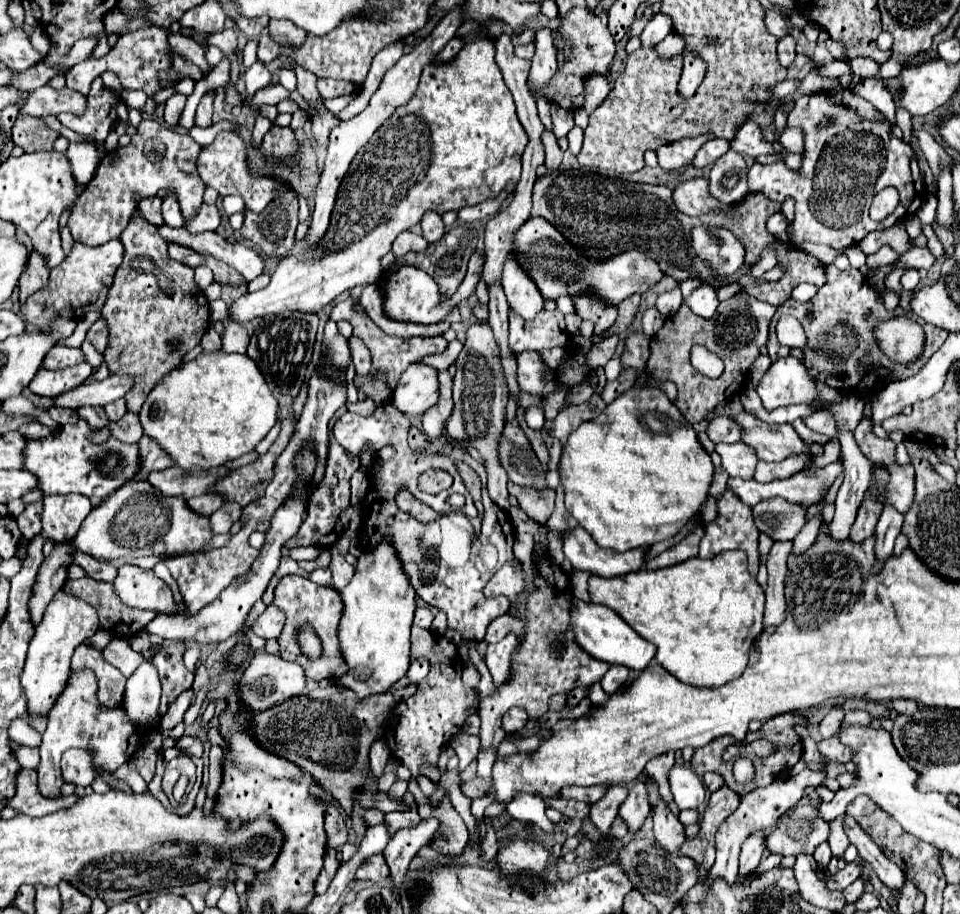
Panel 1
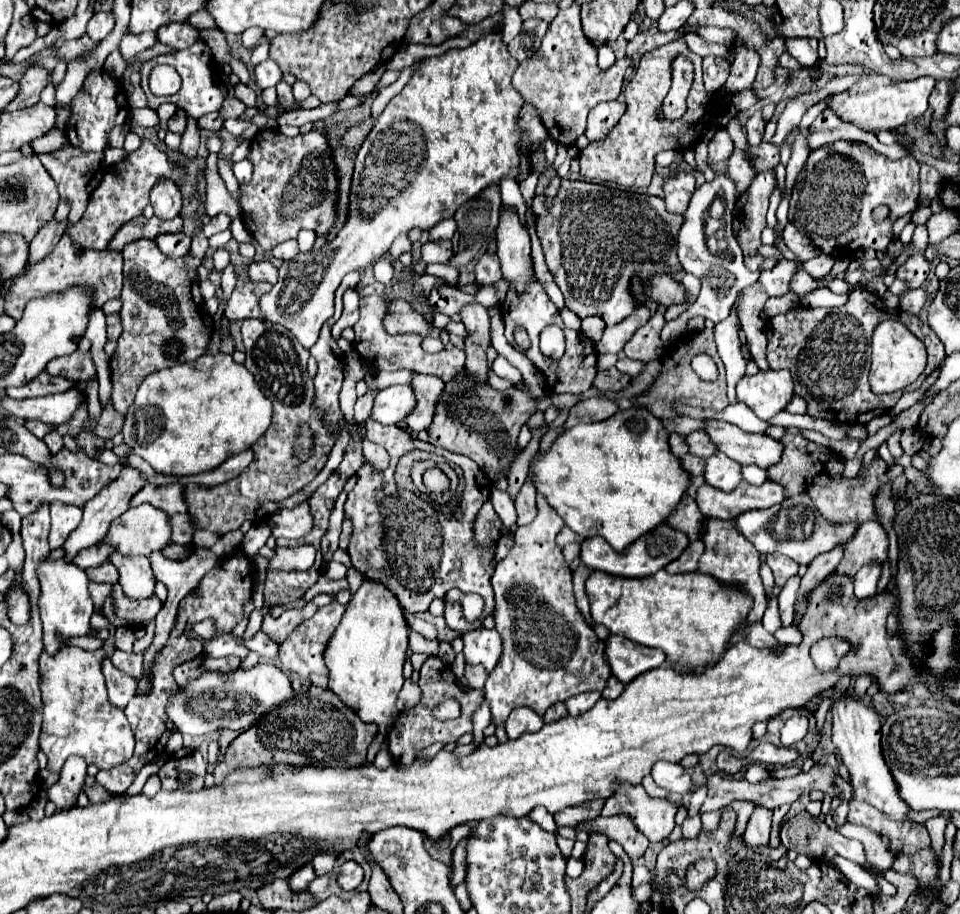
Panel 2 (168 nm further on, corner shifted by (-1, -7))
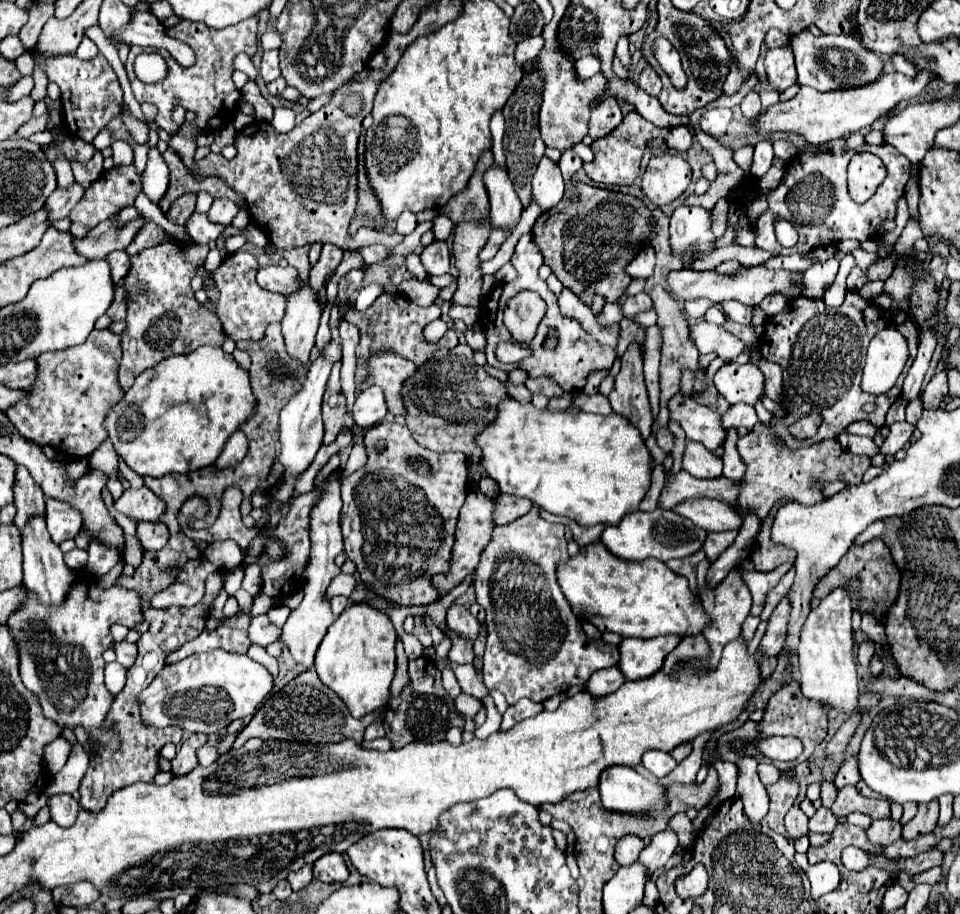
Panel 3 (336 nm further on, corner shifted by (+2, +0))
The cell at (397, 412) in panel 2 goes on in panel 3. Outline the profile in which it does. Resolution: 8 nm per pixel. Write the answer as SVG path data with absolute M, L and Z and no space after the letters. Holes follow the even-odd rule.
M369 387L367 391L357 393L351 415L353 415L355 425L361 427L361 429L369 429L375 423L383 421L385 415L387 415L383 391L379 387Z

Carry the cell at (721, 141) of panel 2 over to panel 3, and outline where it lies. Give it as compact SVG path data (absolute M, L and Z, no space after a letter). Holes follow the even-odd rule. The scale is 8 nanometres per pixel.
M709 109L701 115L701 129L711 137L721 137L731 121L731 109Z

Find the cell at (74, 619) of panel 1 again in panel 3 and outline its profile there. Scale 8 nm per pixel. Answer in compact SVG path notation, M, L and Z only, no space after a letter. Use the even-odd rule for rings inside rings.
M33 515L25 523L21 531L21 549L23 549L23 585L35 591L43 603L59 605L61 599L65 599L71 581L75 581L75 573L65 567L63 551L59 549L57 543L53 543L51 535L47 533L43 515Z

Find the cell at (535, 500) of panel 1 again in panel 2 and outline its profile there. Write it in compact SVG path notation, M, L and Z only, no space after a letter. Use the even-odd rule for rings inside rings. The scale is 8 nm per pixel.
M526 482L522 486L522 490L518 492L514 504L516 504L516 510L518 510L518 522L516 522L516 526L530 524L536 518L536 514L538 514L538 508L536 508L536 492L534 490L530 492L530 488L526 486Z

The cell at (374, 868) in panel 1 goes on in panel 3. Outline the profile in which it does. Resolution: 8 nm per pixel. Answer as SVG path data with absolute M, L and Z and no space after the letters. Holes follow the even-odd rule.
M327 853L321 859L317 859L313 863L313 877L325 883L333 883L333 881L347 881L349 871L345 865L345 859L341 853Z

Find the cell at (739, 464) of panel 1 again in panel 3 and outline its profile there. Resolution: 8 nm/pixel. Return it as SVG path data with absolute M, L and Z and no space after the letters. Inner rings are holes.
M687 441L681 467L683 467L683 471L691 473L697 479L713 479L713 477L721 475L723 461L715 459L715 455L711 451L707 451L701 443Z

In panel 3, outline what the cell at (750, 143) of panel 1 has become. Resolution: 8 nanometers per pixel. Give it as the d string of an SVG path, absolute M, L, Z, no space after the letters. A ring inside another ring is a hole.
M751 91L745 95L745 99L741 101L741 111L747 119L755 119L755 115L759 115L761 111L761 101L759 101L759 93Z

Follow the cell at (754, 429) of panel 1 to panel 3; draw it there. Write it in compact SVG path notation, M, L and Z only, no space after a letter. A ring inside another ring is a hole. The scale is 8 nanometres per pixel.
M675 393L669 403L669 421L677 421L689 441L703 443L709 451L721 445L727 437L725 429L719 425L719 413L695 403L689 395Z

